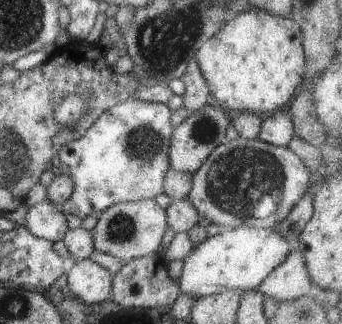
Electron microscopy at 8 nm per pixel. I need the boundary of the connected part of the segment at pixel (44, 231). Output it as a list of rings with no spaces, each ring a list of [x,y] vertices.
[[[50,201],[33,205],[26,215],[24,225],[30,233],[50,240],[53,244],[62,240],[69,230],[66,214]]]

